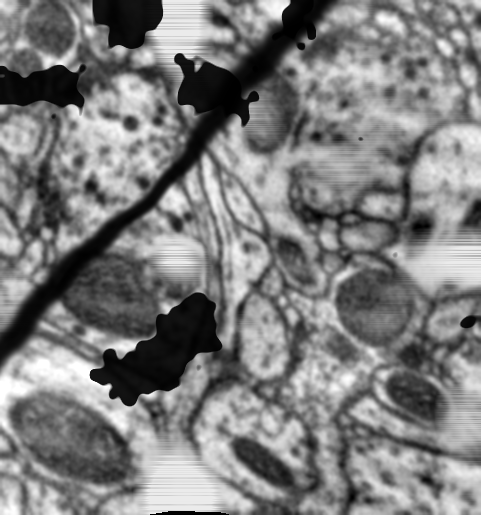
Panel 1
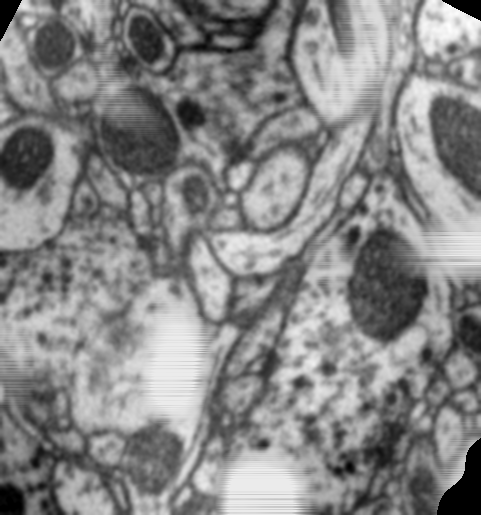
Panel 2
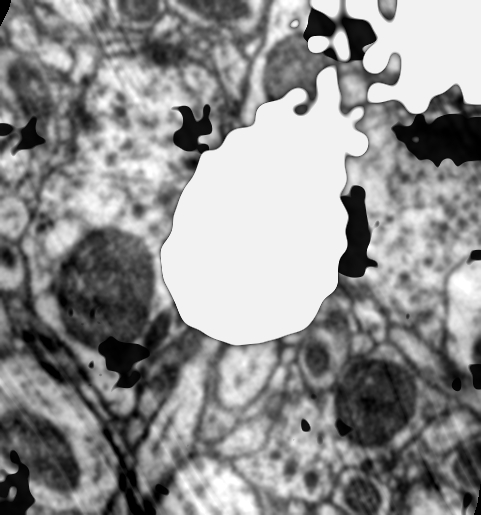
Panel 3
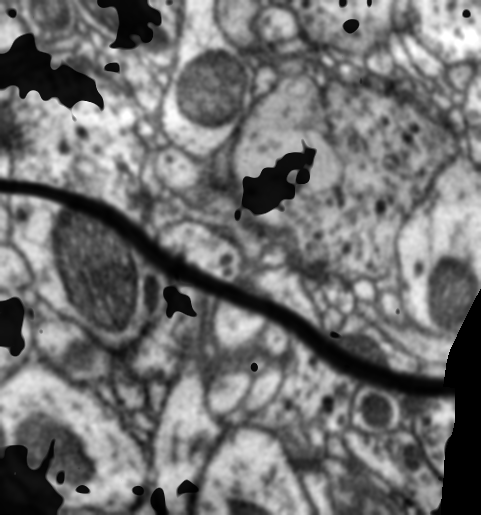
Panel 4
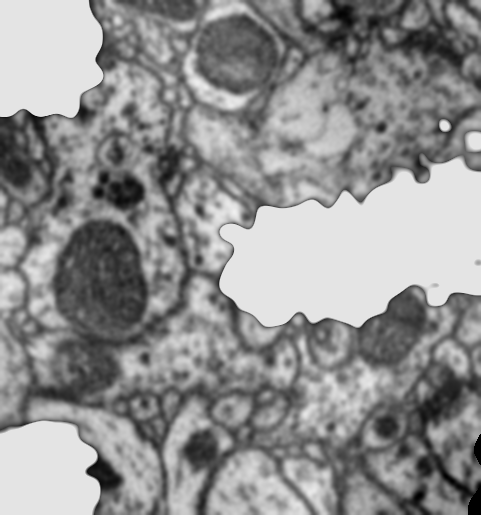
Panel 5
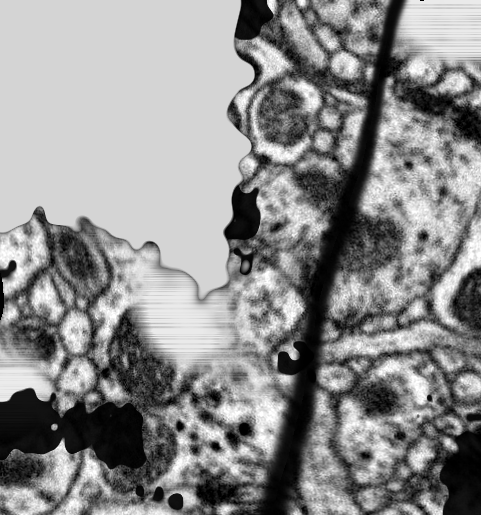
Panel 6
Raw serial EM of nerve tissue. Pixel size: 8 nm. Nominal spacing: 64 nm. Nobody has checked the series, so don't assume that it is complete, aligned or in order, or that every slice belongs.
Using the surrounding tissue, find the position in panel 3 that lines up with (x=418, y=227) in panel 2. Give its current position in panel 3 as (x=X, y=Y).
(x=78, y=363)

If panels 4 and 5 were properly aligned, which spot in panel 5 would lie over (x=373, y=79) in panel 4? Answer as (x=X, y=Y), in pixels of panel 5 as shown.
(x=407, y=41)

